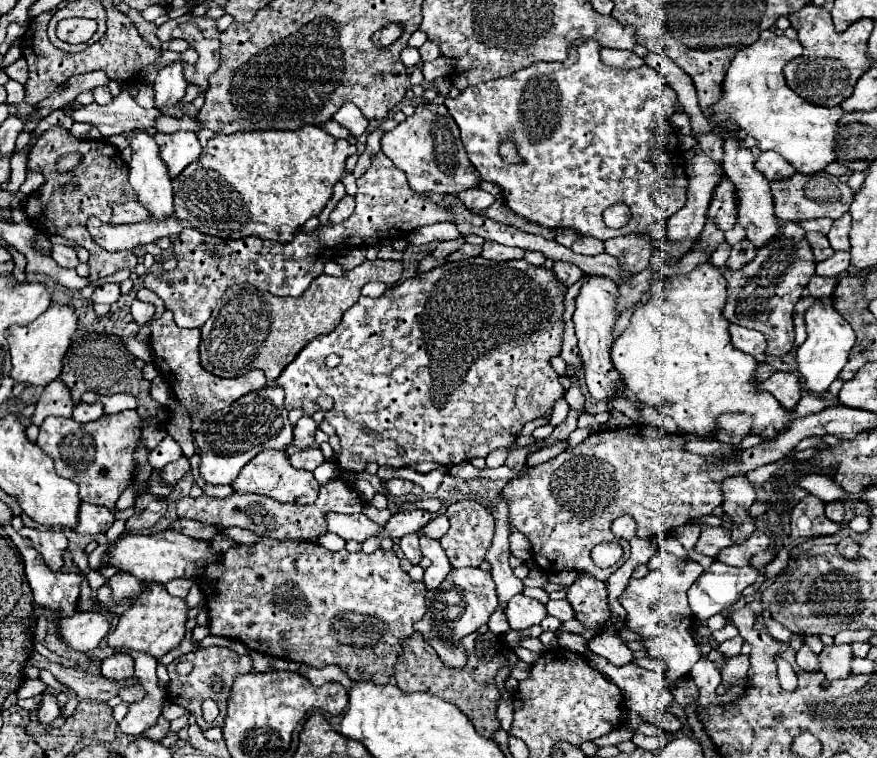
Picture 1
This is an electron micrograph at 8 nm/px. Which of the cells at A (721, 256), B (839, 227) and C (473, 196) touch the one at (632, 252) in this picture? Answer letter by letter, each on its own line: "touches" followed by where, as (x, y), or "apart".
A: apart
B: apart
C: apart

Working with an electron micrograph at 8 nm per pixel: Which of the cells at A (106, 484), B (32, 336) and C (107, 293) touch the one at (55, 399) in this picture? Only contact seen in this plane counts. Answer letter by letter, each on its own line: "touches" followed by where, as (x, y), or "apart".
A: touches (54, 416)
B: touches (50, 381)
C: apart

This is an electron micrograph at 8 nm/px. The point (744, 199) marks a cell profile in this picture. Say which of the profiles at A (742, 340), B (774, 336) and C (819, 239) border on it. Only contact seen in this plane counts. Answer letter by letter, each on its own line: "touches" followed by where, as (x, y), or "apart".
A: apart
B: touches (772, 237)
C: apart

